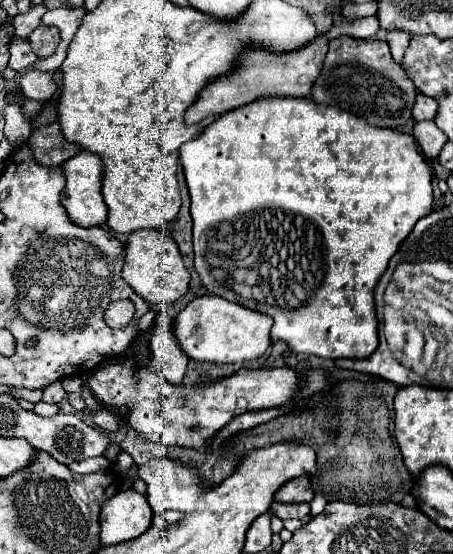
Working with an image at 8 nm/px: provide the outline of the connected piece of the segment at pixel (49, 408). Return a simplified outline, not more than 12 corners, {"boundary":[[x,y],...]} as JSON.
{"boundary":[[39,401],[33,412],[51,417],[59,412],[56,404]]}

